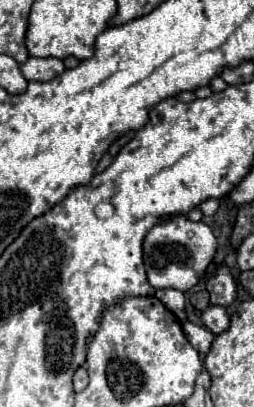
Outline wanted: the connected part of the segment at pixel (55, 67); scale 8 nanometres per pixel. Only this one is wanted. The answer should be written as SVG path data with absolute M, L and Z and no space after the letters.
M29 57L27 63L21 65L21 71L27 81L51 81L53 77L61 75L65 67L63 67L63 61L55 57L47 57L47 59Z

